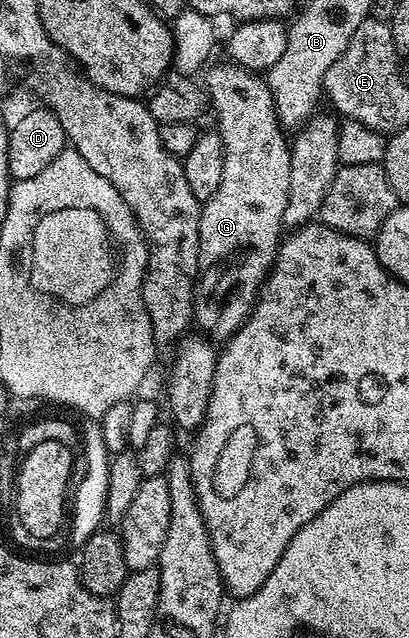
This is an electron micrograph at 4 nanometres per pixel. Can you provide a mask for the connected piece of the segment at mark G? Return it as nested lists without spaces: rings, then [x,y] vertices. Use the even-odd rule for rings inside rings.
[[[224,61],[221,67],[209,66],[206,71],[208,83],[206,82],[206,94],[210,100],[211,110],[216,110],[216,123],[218,134],[222,141],[224,150],[224,164],[222,165],[222,182],[218,185],[218,193],[214,197],[203,200],[200,208],[200,228],[198,229],[198,269],[196,270],[196,313],[194,323],[207,338],[213,341],[227,341],[232,338],[234,332],[240,328],[250,317],[250,313],[256,308],[256,300],[260,297],[260,288],[264,286],[269,271],[272,270],[272,262],[276,260],[276,249],[282,242],[280,229],[285,226],[283,213],[287,207],[287,198],[290,192],[290,167],[291,167],[291,146],[289,136],[286,137],[285,128],[282,126],[279,117],[276,115],[275,101],[272,99],[272,91],[267,82],[259,74],[245,71],[243,67],[237,67],[231,61]]]

